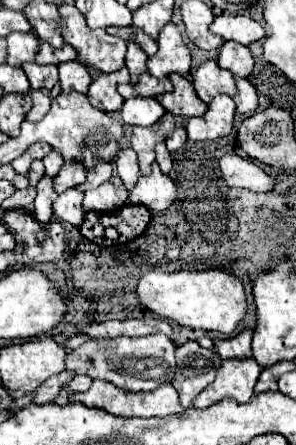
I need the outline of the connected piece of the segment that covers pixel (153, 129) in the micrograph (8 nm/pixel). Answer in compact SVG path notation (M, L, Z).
M165 114L159 122L155 122L149 128L141 128L141 126L133 128L131 148L139 156L139 166L141 166L143 176L147 176L147 172L151 172L151 164L155 160L155 146L159 142L165 142L173 130L175 130L173 114Z

